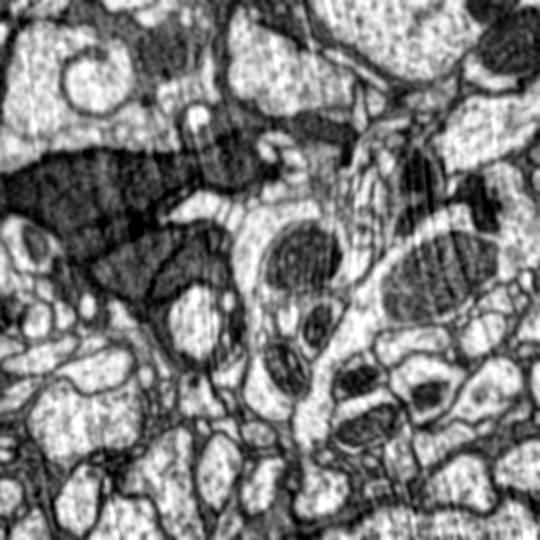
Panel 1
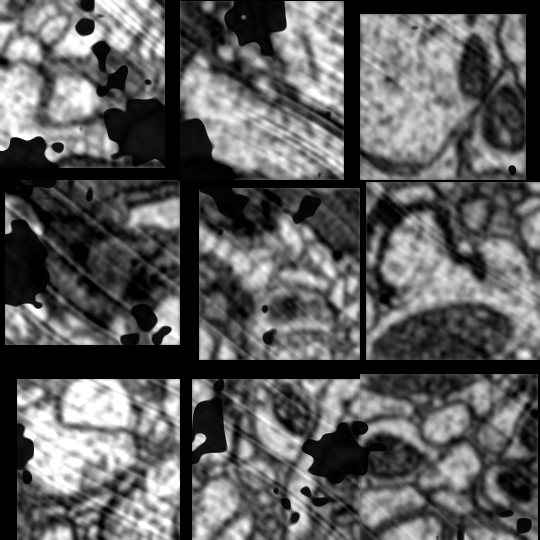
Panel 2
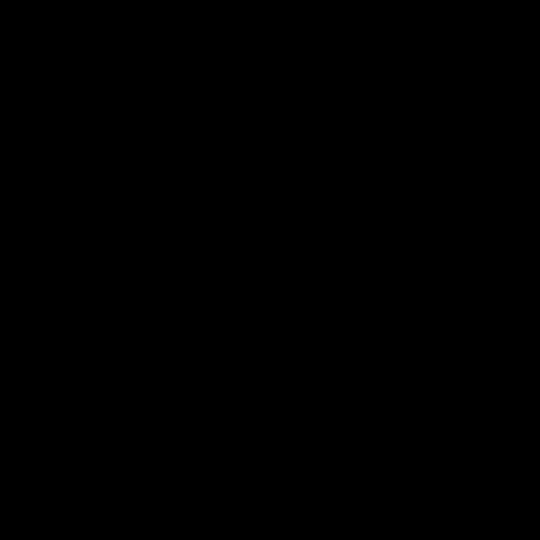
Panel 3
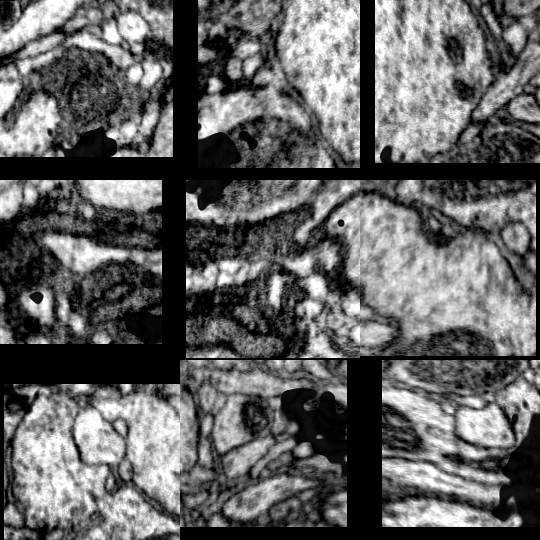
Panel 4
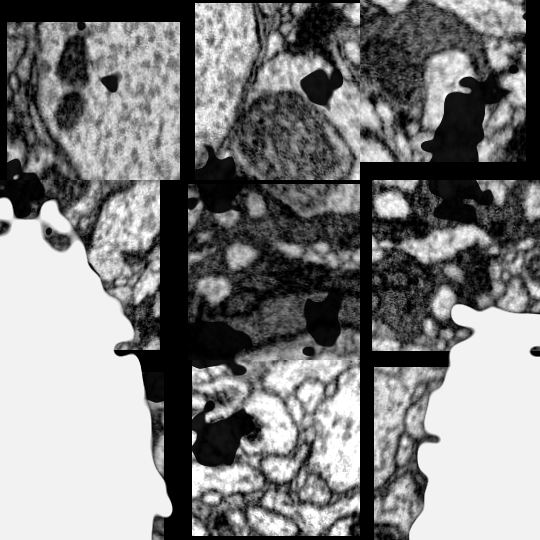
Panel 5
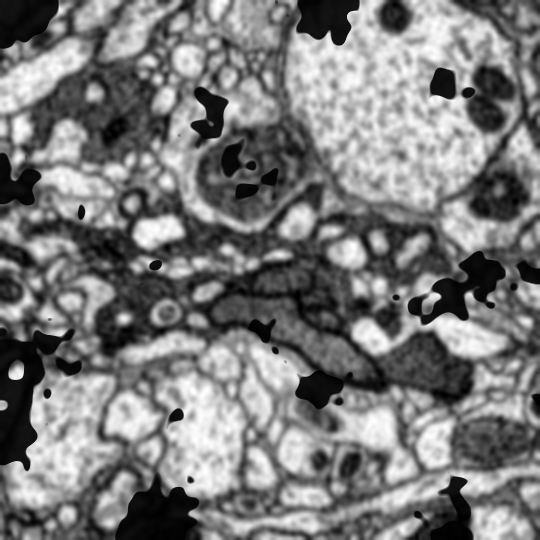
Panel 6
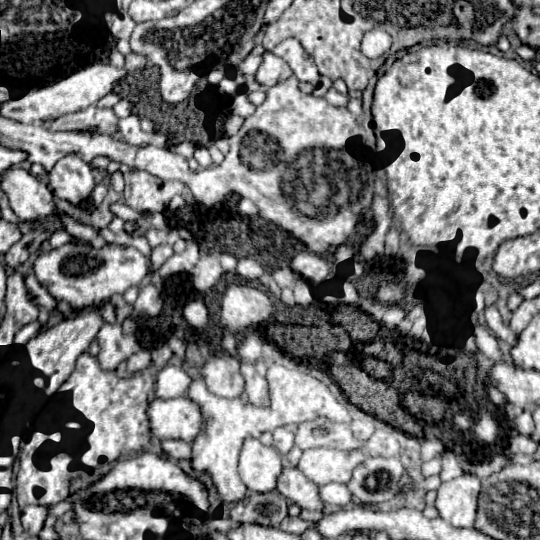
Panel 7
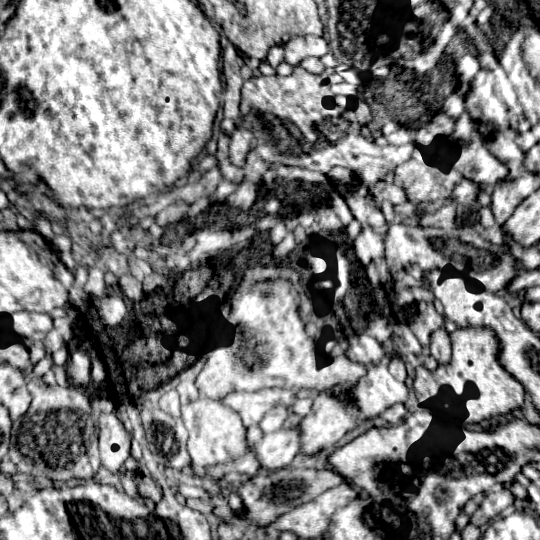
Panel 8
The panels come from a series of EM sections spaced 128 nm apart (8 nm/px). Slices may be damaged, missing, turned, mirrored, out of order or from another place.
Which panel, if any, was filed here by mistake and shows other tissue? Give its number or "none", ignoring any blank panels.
none

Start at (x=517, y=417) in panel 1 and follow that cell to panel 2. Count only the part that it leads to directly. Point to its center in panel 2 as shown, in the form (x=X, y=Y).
(x=485, y=504)

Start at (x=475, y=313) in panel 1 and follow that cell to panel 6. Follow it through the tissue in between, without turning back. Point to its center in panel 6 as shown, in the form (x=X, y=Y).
(x=491, y=434)

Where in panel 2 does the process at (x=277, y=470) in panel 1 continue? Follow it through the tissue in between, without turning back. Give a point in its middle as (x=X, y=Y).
(x=237, y=535)

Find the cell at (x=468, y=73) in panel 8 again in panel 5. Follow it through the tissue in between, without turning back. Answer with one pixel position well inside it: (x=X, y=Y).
(x=500, y=54)

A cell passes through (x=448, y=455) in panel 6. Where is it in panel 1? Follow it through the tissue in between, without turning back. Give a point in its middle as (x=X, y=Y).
(x=483, y=337)

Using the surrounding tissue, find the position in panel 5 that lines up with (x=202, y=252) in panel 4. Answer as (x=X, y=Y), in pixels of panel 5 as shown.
(x=339, y=244)

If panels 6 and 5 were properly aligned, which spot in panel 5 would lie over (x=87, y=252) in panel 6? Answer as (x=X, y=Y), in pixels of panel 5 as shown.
(x=457, y=229)

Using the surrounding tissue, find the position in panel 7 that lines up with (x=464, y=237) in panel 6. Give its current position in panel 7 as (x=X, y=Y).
(x=502, y=272)

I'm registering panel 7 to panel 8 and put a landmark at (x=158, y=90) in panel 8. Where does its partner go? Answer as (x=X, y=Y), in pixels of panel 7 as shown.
(x=433, y=159)

